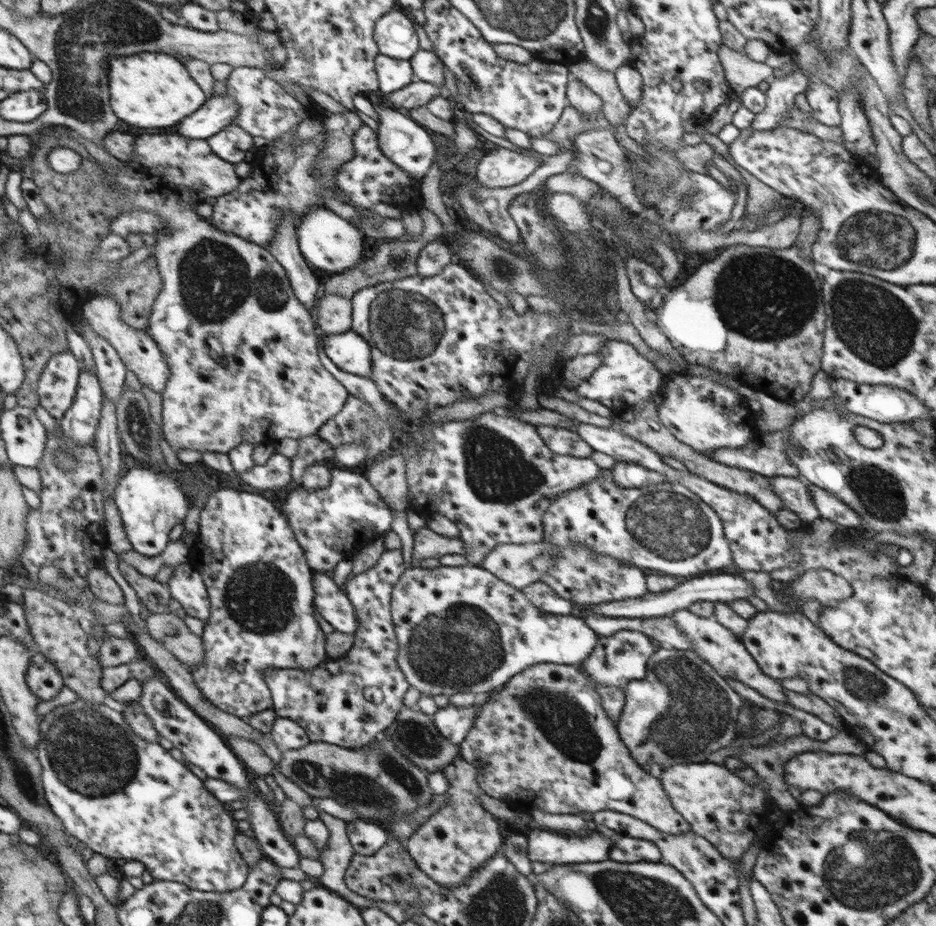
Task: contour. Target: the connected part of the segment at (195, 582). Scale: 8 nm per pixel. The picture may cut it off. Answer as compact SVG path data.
M187 563L178 565L176 569L166 584L174 600L182 605L188 616L207 621L211 604L202 578Z

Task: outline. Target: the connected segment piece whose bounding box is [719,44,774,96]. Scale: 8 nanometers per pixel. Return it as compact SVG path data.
M724 44L719 49L719 58L734 96L742 94L748 88L757 87L762 81L772 79L773 68L765 63L755 62L746 54L736 52Z

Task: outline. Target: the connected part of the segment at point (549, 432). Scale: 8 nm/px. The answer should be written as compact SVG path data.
M538 425L538 434L552 452L559 455L588 458L593 452L590 444L582 440L574 430L562 426Z

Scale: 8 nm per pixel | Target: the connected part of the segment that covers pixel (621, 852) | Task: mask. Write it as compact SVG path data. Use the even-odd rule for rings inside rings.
M624 836L618 842L612 844L608 858L616 860L616 862L638 862L638 860L646 860L646 862L657 863L660 860L660 850L656 848L656 844L648 842L648 840L638 840L638 838L630 838Z

